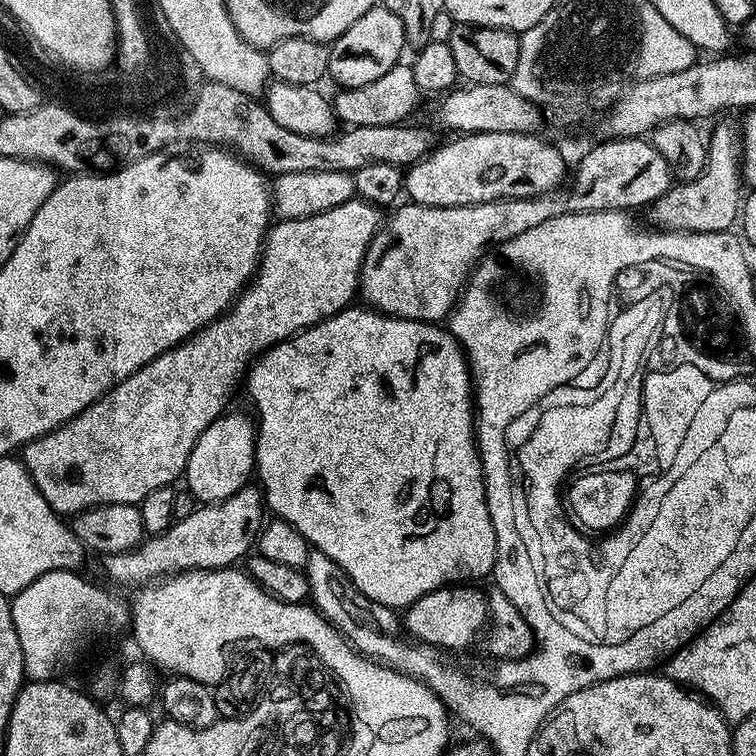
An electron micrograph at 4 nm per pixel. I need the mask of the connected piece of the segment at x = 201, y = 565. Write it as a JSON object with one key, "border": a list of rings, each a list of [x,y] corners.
{"border":[[[245,486],[216,504],[196,506],[185,520],[177,519],[164,532],[148,536],[129,552],[104,556],[104,572],[114,583],[136,590],[177,572],[230,568],[249,555],[248,547],[253,547],[254,534],[259,533],[265,520],[266,505],[259,487]]]}

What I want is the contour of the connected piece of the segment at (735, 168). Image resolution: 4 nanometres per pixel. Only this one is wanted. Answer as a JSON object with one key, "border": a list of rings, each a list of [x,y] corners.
{"border":[[[720,124],[707,137],[708,164],[696,180],[677,183],[668,189],[650,212],[659,227],[673,232],[726,232],[742,212],[742,136],[732,124]]]}

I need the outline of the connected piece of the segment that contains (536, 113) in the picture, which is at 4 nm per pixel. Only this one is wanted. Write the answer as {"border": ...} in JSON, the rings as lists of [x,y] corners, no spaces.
{"border":[[[468,84],[463,87],[457,87],[439,97],[440,105],[431,121],[437,129],[449,128],[452,134],[532,132],[540,124],[541,109],[529,100],[523,100],[508,84]]]}

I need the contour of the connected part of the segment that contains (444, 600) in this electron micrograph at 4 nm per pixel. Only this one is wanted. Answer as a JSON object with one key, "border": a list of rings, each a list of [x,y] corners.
{"border":[[[449,586],[439,588],[422,598],[418,598],[403,613],[404,624],[408,627],[409,637],[415,638],[419,643],[432,644],[441,650],[452,650],[448,648],[468,648],[476,640],[476,635],[485,631],[490,620],[488,610],[488,597],[482,591],[479,592],[476,586]]]}

